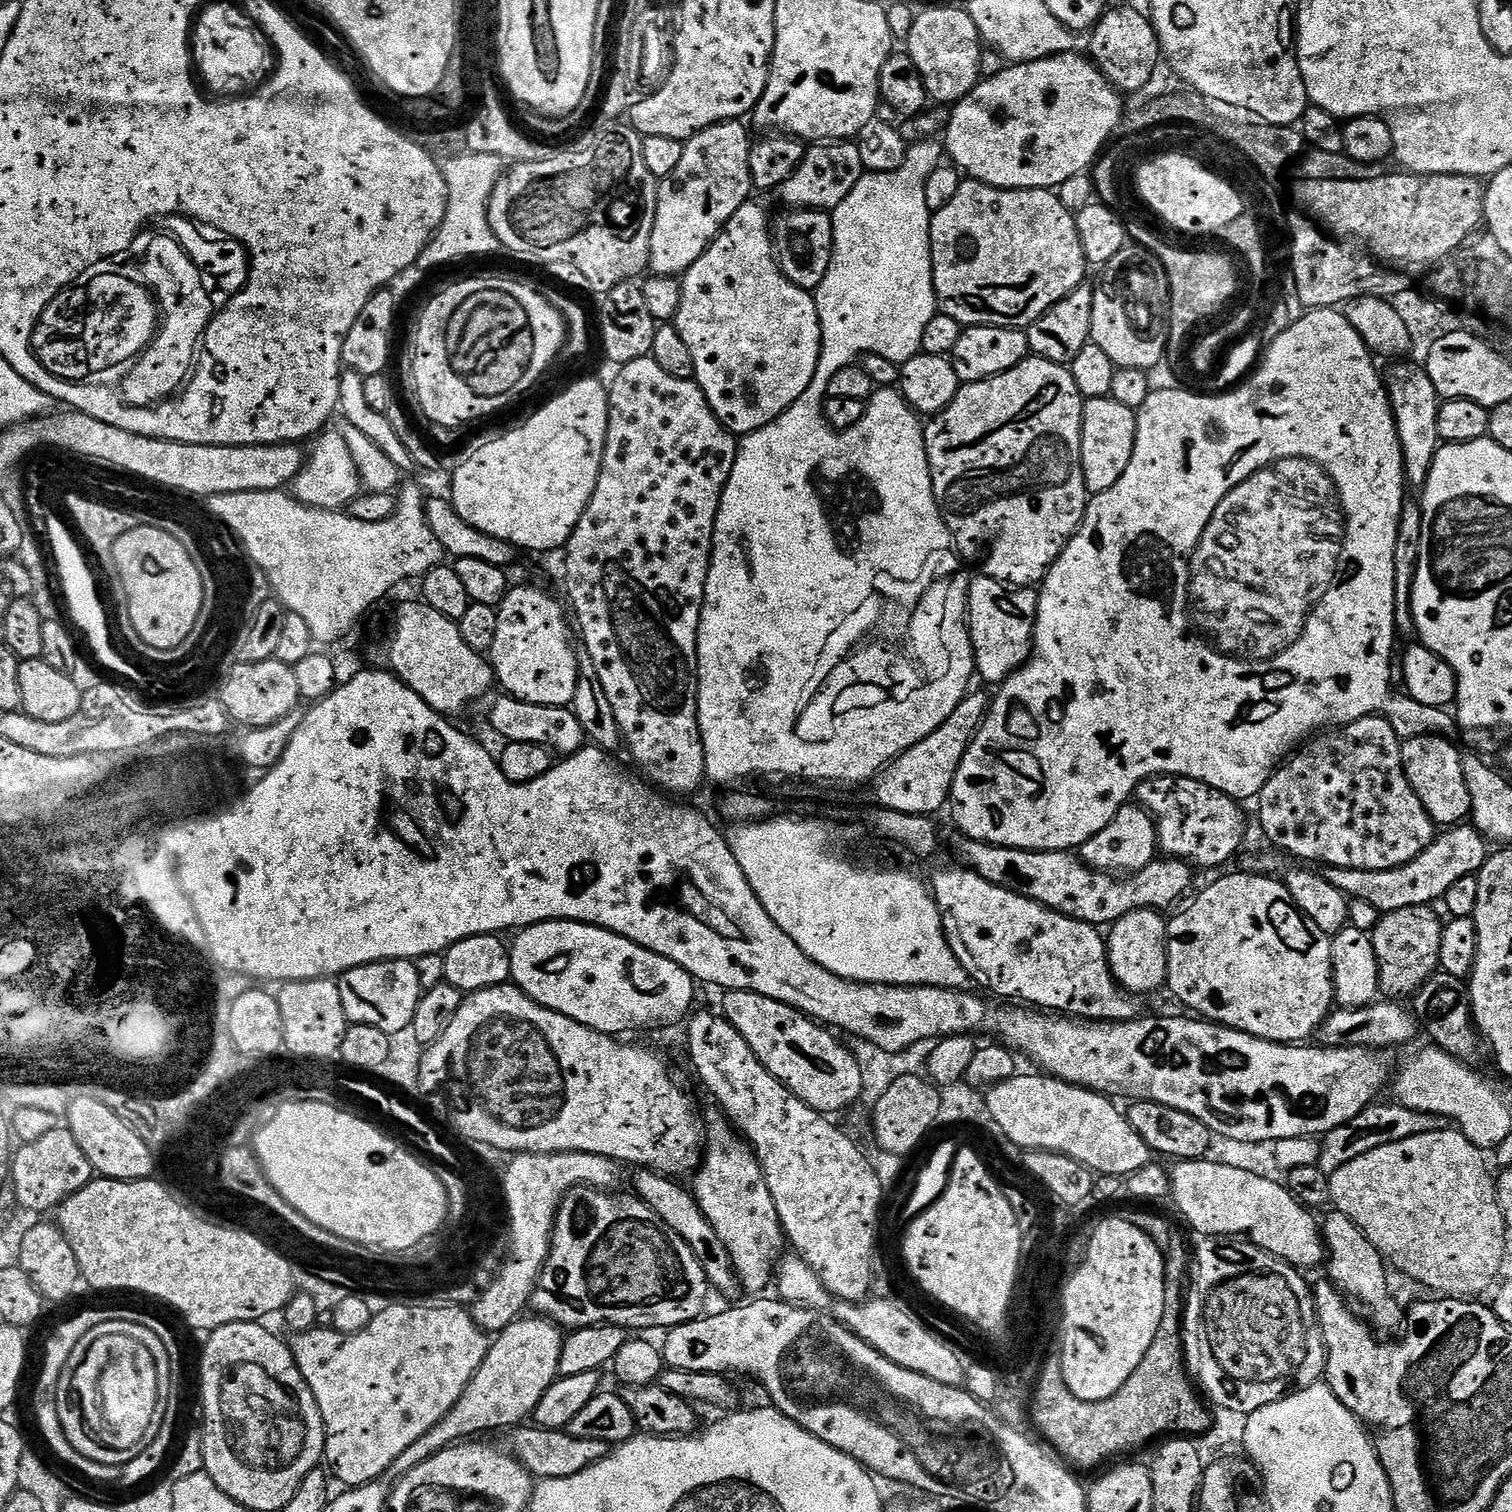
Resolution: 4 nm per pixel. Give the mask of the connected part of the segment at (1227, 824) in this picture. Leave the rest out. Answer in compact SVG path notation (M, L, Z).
M1151 776L1136 787L1134 800L1156 823L1156 842L1165 857L1187 862L1193 869L1220 868L1244 840L1241 801L1185 776Z

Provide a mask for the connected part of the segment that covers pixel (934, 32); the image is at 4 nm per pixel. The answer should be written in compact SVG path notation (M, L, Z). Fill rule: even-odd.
M928 8L917 15L906 41L906 51L918 66L924 91L933 101L955 105L957 100L974 91L982 79L980 73L982 41L971 14L961 8Z

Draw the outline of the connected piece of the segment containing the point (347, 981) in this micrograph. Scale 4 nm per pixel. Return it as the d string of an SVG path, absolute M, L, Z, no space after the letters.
M383 960L366 966L358 966L345 972L338 980L342 994L342 1006L352 1024L374 1026L389 1034L407 1033L418 1010L422 995L420 979L415 963L411 960Z

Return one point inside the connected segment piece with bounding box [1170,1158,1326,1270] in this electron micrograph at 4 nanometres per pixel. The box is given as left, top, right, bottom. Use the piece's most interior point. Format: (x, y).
(1216, 1199)

